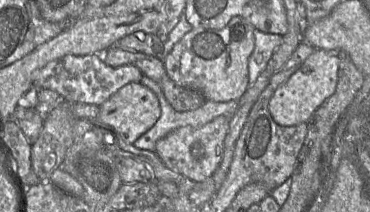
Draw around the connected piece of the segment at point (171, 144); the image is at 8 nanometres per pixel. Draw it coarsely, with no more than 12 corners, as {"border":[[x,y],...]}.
{"border":[[230,115],[157,141],[168,169],[194,182],[221,162]]}

